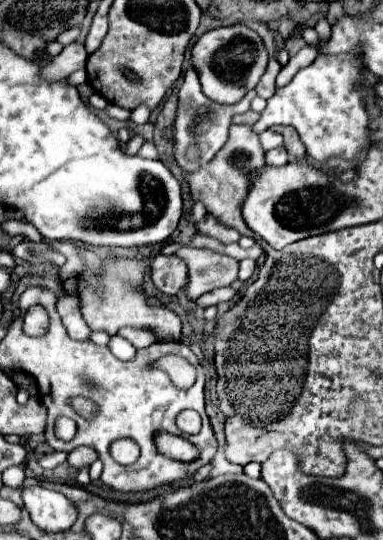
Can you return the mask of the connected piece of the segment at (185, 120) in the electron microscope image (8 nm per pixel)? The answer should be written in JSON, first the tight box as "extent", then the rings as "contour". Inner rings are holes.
{"extent":[174,69,255,173],"contour":[[[188,69],[186,71],[186,77],[184,77],[184,83],[180,87],[180,99],[178,99],[178,113],[176,113],[176,121],[174,121],[174,147],[176,147],[176,161],[178,165],[192,173],[192,171],[198,171],[200,167],[204,167],[208,161],[212,161],[212,157],[224,147],[224,143],[228,141],[228,127],[232,125],[232,117],[236,113],[246,113],[250,109],[250,101],[255,97],[255,91],[250,90],[244,96],[244,99],[236,105],[222,105],[222,103],[216,103],[212,99],[208,99],[204,93],[202,93],[202,87],[200,87],[200,81],[198,81],[198,75],[194,69]],[[198,143],[200,145],[200,159],[198,161],[188,161],[186,159],[186,149],[190,145]]]}

